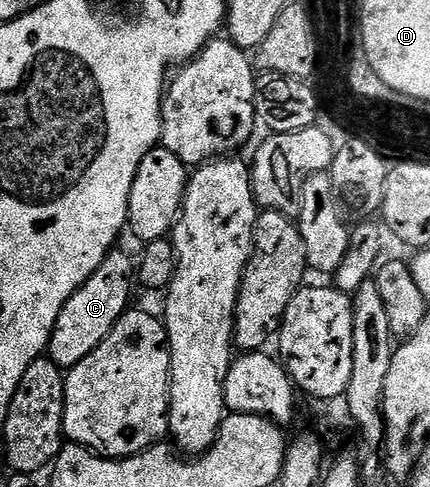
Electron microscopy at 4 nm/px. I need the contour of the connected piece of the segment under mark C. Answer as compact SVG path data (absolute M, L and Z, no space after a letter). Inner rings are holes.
M113 248L74 296L66 300L62 312L58 312L58 320L54 332L48 341L47 357L51 358L52 363L61 368L71 368L76 366L118 324L118 320L124 315L124 311L129 309L132 298L132 282L134 286L134 258L121 248Z

